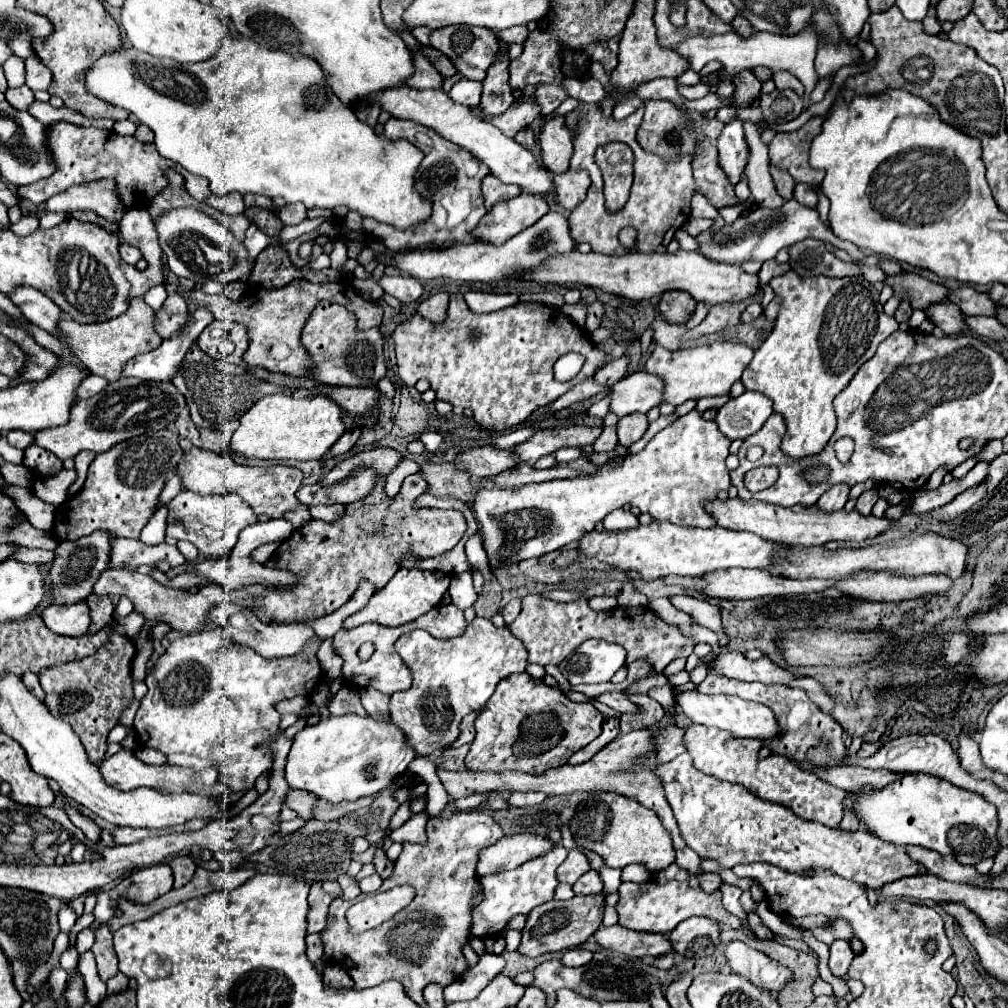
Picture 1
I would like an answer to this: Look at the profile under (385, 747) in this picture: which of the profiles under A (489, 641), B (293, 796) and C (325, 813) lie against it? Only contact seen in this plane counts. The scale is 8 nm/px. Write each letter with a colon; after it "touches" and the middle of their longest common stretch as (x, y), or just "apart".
A: touches (405, 734)
B: touches (306, 791)
C: touches (345, 800)

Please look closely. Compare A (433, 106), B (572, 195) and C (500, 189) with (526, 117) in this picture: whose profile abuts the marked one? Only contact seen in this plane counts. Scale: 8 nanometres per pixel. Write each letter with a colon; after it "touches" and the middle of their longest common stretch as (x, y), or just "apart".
A: touches (491, 123)
B: apart
C: apart

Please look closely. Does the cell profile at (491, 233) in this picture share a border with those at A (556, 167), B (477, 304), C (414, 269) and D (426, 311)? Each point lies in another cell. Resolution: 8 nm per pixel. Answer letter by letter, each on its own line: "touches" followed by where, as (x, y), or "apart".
A: apart
B: apart
C: touches (513, 235)
D: apart

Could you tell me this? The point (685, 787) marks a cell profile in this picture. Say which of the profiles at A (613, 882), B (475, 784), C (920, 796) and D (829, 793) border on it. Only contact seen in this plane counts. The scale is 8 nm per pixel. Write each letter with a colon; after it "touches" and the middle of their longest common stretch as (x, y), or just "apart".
A: apart
B: touches (674, 815)
C: touches (882, 839)
D: touches (757, 795)

